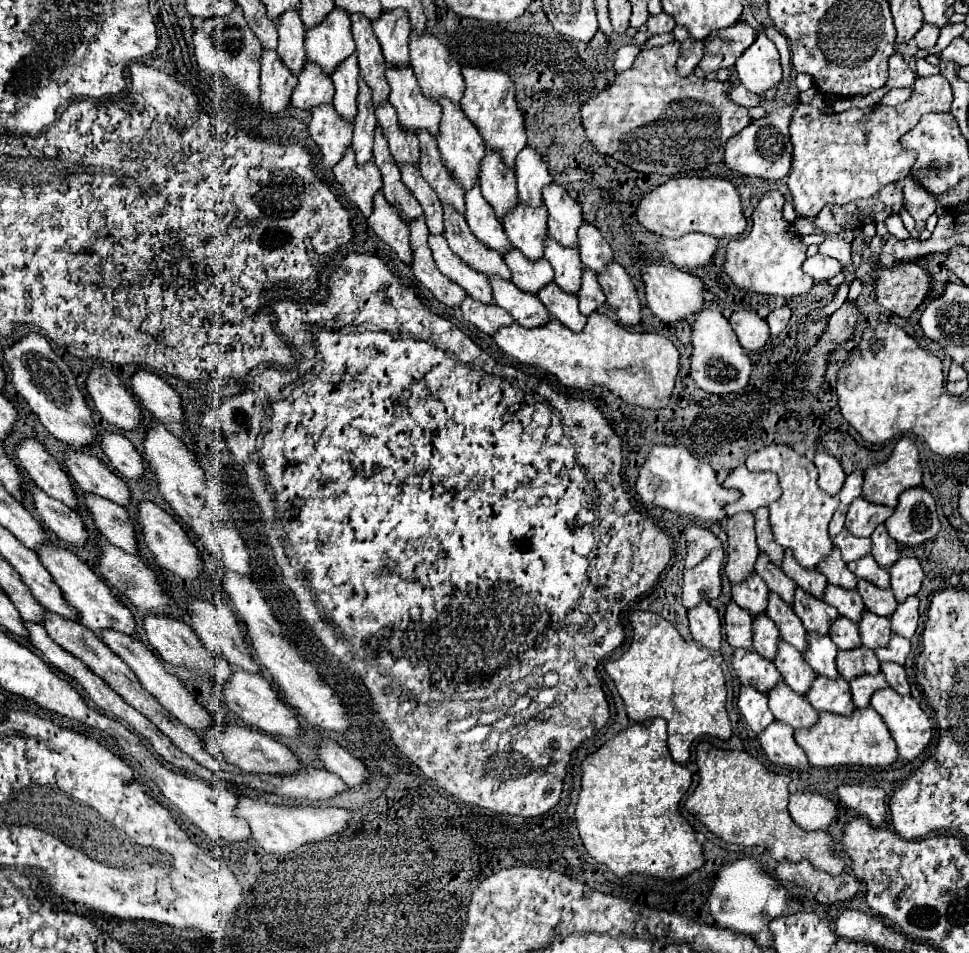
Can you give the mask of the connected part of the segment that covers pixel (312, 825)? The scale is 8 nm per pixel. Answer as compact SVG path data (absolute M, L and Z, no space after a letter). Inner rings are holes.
M240 798L236 816L248 820L252 828L252 838L270 854L290 854L302 848L306 842L324 842L330 836L340 836L352 822L352 814L344 808L318 808L318 806L276 806L258 802L252 798ZM308 838L308 840L306 840Z

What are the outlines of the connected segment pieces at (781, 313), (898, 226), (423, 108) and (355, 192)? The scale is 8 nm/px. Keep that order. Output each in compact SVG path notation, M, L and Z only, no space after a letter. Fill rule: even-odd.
M788 306L776 308L776 310L772 310L772 312L768 314L766 322L768 322L768 326L770 326L770 332L772 332L772 336L780 334L780 332L786 328L786 324L788 324L790 316L792 316L792 310L790 310Z
M900 214L888 216L886 226L888 226L888 232L890 232L892 236L896 236L898 240L906 240L906 238L910 236L910 232L904 228L904 224L902 224L902 220L900 220Z
M386 64L386 78L390 84L388 100L398 110L400 124L414 134L418 134L420 128L426 128L438 136L440 104L422 94L412 66L394 68L392 64Z
M348 146L342 160L332 168L334 178L342 184L348 198L358 204L364 216L372 212L372 196L382 188L380 170L368 160L364 166L356 164L354 150Z

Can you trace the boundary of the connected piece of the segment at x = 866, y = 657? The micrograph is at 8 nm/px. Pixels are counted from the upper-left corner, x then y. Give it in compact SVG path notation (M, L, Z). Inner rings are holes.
M862 644L852 650L838 650L836 668L846 680L852 680L860 674L878 674L880 662L876 660L874 652L870 648L864 648Z

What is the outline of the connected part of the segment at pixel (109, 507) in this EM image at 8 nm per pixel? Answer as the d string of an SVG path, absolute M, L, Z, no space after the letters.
M86 494L86 506L94 518L94 524L102 532L102 536L122 548L128 554L138 554L138 542L136 542L136 530L134 522L130 520L128 512L120 508L118 504L110 504L110 500L104 500L100 496Z

